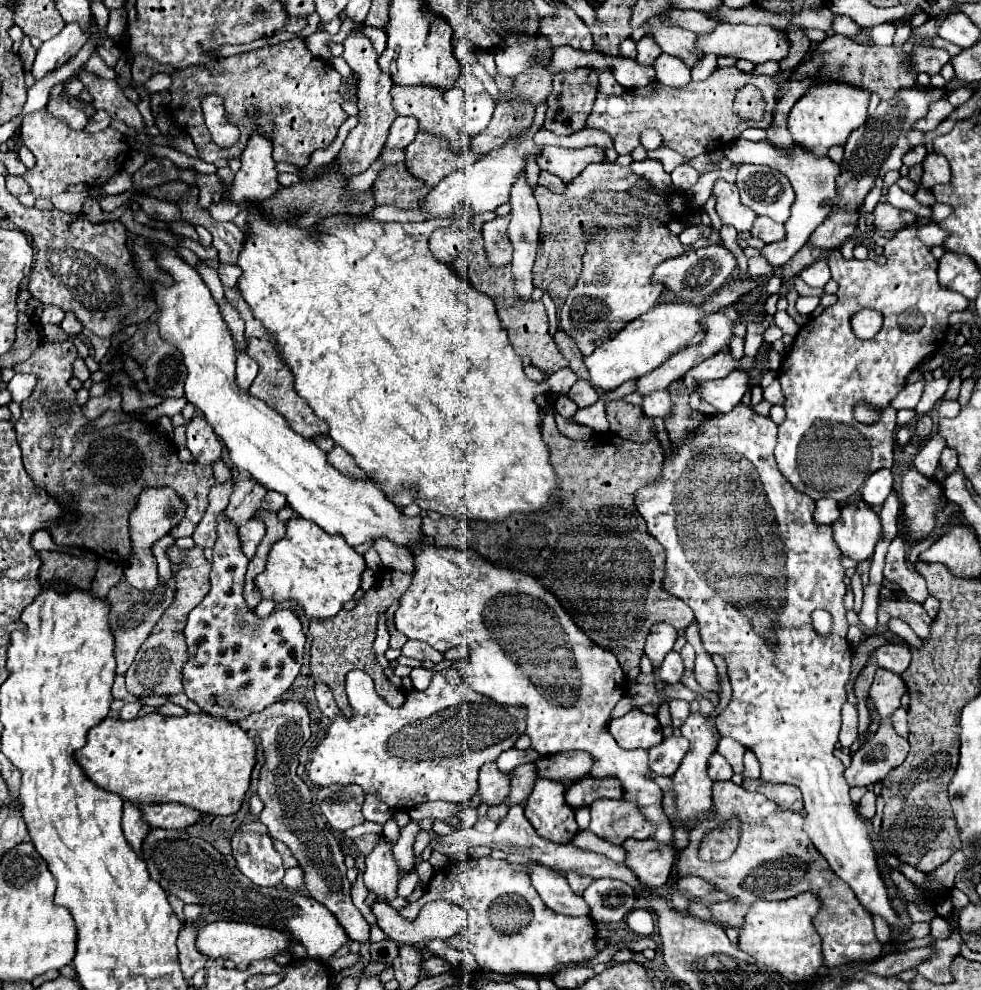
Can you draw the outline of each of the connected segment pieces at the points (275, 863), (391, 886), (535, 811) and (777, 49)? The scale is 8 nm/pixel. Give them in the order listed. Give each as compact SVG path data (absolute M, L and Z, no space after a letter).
M238 833L232 837L232 853L238 863L238 869L254 883L260 887L276 887L280 885L284 877L284 865L278 855L278 851L272 847L272 839L268 835L260 833Z
M382 839L366 857L366 871L362 879L366 889L378 899L392 901L398 897L398 865L386 839Z
M536 779L534 789L524 805L526 817L536 833L556 843L568 843L578 831L574 811L566 805L564 793L566 787L562 783L550 779Z
M720 23L716 25L716 29L712 33L706 35L698 35L696 39L696 49L700 49L700 53L708 55L714 53L716 57L726 55L726 57L734 57L734 59L746 59L754 65L758 63L766 63L766 61L780 61L788 55L788 41L786 37L768 25L730 25L730 23Z

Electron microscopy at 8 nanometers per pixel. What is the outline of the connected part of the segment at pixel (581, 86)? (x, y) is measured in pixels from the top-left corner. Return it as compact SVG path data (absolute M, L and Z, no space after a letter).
M576 69L572 73L554 75L554 89L546 101L548 111L544 127L548 131L556 135L572 135L584 129L596 99L596 87L590 81L590 69Z

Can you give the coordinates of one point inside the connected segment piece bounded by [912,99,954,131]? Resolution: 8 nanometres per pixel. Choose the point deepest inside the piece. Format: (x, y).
(941, 109)

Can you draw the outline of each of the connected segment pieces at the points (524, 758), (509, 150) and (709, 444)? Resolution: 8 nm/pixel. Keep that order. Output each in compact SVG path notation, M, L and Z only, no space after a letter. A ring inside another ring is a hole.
M508 749L508 751L504 751L498 759L496 759L496 765L498 765L498 769L502 771L502 773L506 773L508 775L508 771L512 771L512 769L516 769L518 765L522 765L522 763L532 763L534 759L538 759L540 755L534 751L534 749L524 749L524 751L520 751L520 749Z
M528 129L526 133L522 133L522 141L508 141L504 147L492 151L490 155L482 157L480 161L476 161L470 167L458 169L450 175L446 175L422 201L422 205L418 207L418 211L430 215L432 219L456 219L460 217L460 209L466 205L472 207L472 211L476 215L486 213L486 211L494 211L498 205L508 203L508 195L510 195L510 187L516 181L516 175L526 167L526 155L538 155L540 147L534 145L532 133L534 129Z
M738 403L730 413L716 413L710 421L702 423L694 437L688 439L682 447L674 447L672 455L664 461L664 469L662 469L662 479L660 483L652 483L644 489L636 491L636 509L640 511L640 515L644 517L646 525L648 525L648 533L652 537L656 537L664 549L666 549L666 579L664 579L664 589L670 591L674 597L682 599L686 605L692 607L694 617L700 625L700 635L702 635L702 643L704 649L708 653L718 653L726 659L728 663L728 675L730 675L730 683L732 683L732 699L728 703L728 707L716 717L716 727L720 735L728 735L736 741L740 741L746 749L754 751L760 767L762 767L762 779L770 781L770 783L790 783L796 785L802 791L804 797L804 811L808 813L806 817L806 833L812 839L812 843L816 845L816 849L826 857L826 861L830 863L830 867L836 871L836 875L846 881L852 891L856 893L856 899L872 913L872 915L880 915L894 933L904 935L908 931L908 927L904 925L902 917L894 911L892 903L890 903L890 895L884 883L884 877L880 873L878 867L878 855L874 851L872 839L870 839L870 821L864 819L858 809L856 803L850 799L850 787L844 781L844 765L842 761L834 755L836 743L838 743L838 733L840 733L840 725L842 725L842 715L840 709L846 703L848 695L846 695L846 685L850 681L850 661L852 661L852 651L850 651L850 643L846 641L846 631L848 631L848 621L844 617L846 607L842 597L846 595L846 583L844 583L844 569L840 565L840 549L836 549L834 537L832 537L832 527L830 525L816 525L812 519L812 511L814 511L814 501L808 499L804 493L796 491L778 471L778 465L774 461L774 445L776 445L776 425L772 423L770 417L758 415L756 411L752 411L748 405ZM814 609L826 609L834 615L834 631L830 635L818 635L810 623L810 613Z

